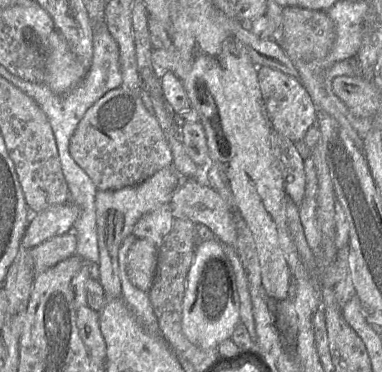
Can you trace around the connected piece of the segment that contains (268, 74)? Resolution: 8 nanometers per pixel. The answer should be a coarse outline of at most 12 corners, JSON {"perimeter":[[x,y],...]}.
{"perimeter":[[256,71],[271,129],[293,143],[316,124],[301,82]]}

